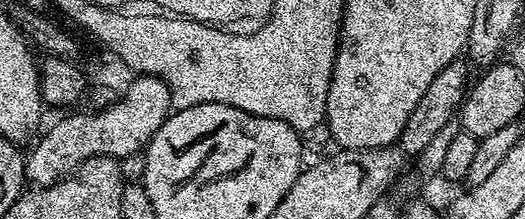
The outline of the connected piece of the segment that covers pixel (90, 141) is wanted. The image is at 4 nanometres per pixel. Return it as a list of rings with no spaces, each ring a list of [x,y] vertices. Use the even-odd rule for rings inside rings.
[[[140,74],[113,104],[90,112],[64,114],[26,156],[24,174],[32,186],[56,184],[92,156],[123,158],[143,153],[173,111],[170,90],[159,76]],[[72,115],[73,116],[68,116]]]

